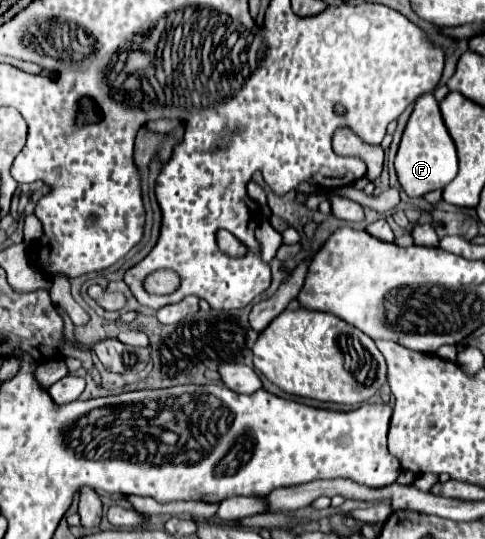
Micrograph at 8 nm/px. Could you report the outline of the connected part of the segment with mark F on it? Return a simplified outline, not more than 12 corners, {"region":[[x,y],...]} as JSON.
{"region":[[421,95],[395,171],[409,197],[443,189],[457,151],[435,97]]}

